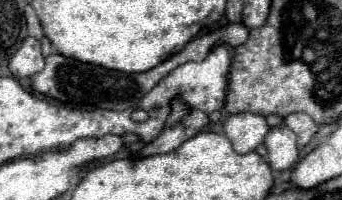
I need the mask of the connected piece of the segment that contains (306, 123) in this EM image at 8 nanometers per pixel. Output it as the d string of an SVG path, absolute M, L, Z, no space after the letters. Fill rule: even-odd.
M295 112L291 116L285 118L285 124L297 134L299 138L299 146L309 144L309 140L313 138L313 134L317 132L317 124L311 120L311 116L303 114L303 112Z

